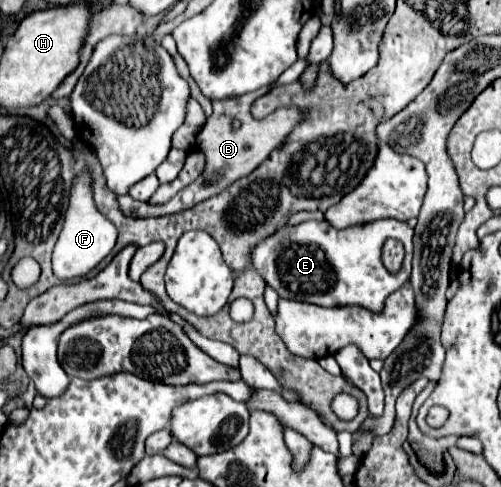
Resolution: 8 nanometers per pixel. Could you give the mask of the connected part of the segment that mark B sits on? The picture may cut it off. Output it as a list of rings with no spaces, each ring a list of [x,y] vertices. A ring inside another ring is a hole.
[[[223,99],[223,101],[213,103],[213,115],[205,123],[203,131],[197,137],[197,147],[207,157],[205,171],[197,177],[197,181],[193,181],[191,185],[181,189],[169,203],[157,205],[157,207],[151,207],[147,203],[139,203],[139,201],[131,199],[129,195],[118,196],[117,203],[120,210],[134,218],[146,218],[171,215],[185,211],[185,209],[191,209],[193,205],[225,191],[235,179],[247,177],[259,163],[263,163],[269,157],[269,153],[273,149],[277,149],[285,141],[285,137],[293,131],[293,127],[299,123],[299,119],[301,119],[301,113],[293,107],[277,109],[275,113],[267,115],[265,119],[253,119],[249,113],[249,101],[247,101],[247,105],[243,105],[243,101],[237,101],[237,99],[231,99],[231,101]],[[231,119],[239,119],[239,123],[241,123],[239,129],[233,129],[229,125]]]

